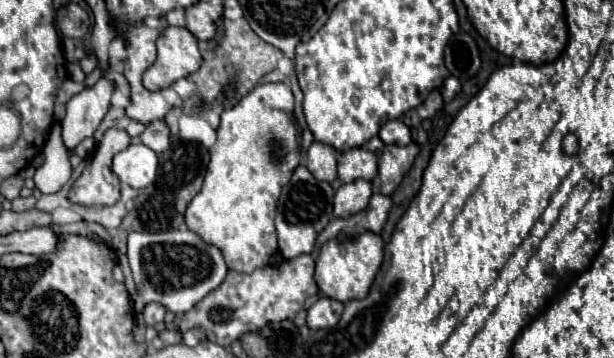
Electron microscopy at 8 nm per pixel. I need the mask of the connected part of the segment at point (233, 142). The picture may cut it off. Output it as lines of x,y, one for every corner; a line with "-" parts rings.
263,83
247,93
235,107
223,111
221,123
217,127
217,141
209,149
209,155
211,161
207,165
203,187
187,205
185,225
203,241
217,247
223,253
229,269
253,273
255,269
265,267
271,255
277,253
277,233
273,219
279,193
301,163
301,133
295,127
291,89
285,83

